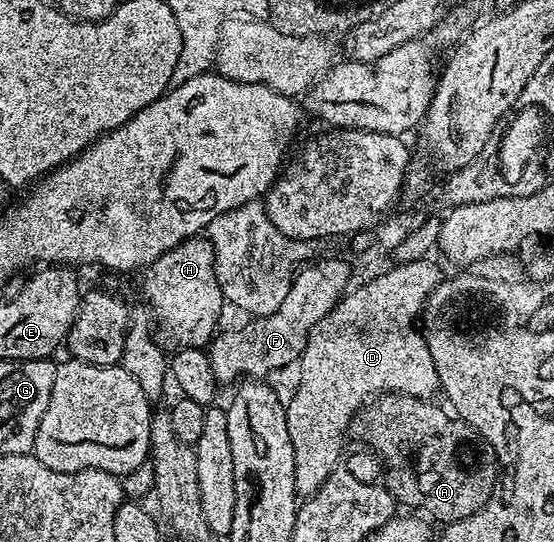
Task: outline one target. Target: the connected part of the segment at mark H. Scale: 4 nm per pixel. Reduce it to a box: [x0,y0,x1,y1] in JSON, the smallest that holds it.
[142,238,224,353]

